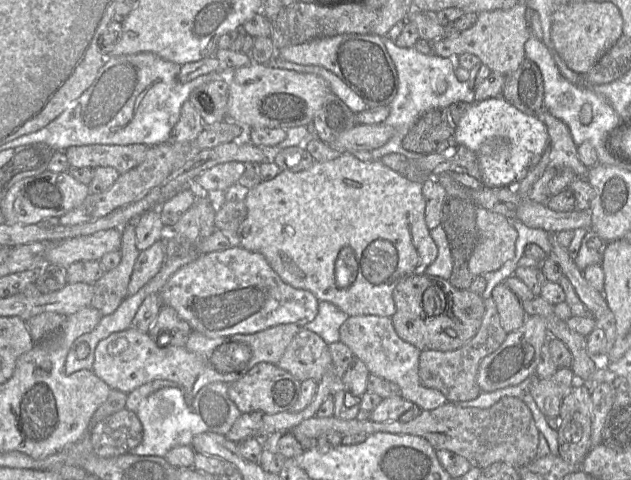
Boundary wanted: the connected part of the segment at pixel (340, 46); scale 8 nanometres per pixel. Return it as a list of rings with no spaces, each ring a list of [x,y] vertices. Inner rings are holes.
[[[340,34],[291,45],[276,51],[281,59],[324,67],[337,75],[366,104],[368,109],[390,106],[398,89],[395,65],[382,41],[375,34]]]

